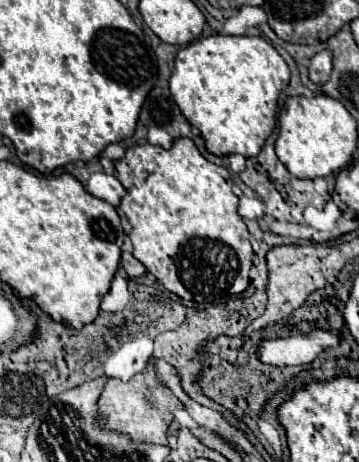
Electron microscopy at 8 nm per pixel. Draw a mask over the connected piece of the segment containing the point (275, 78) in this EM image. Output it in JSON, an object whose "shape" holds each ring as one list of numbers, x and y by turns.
{"shape":[[212,34,208,38,194,40,188,46,182,46,176,54,176,66,170,76,170,92,186,116,186,120,200,130,206,150,216,156,242,154,246,158,256,156,266,138,276,126,276,106,278,96,290,80,290,68,286,60,274,50,270,42,262,36,226,36]]}

